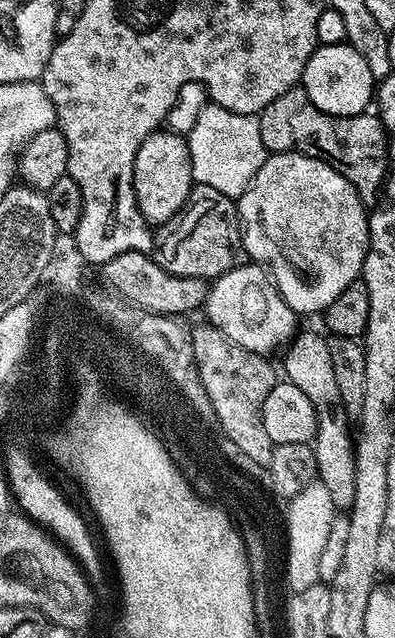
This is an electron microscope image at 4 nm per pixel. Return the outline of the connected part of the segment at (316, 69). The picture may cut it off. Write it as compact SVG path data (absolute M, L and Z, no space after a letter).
M348 43L319 44L314 49L312 58L308 58L308 62L304 66L300 87L308 94L312 106L316 106L316 110L324 110L324 114L333 116L355 116L367 111L376 96L376 81L372 70L368 70L368 62L364 62L364 58L360 58L360 54L356 54L354 47Z

